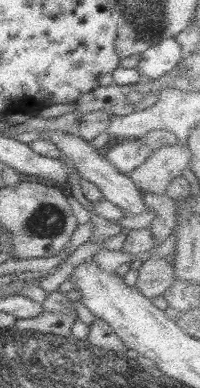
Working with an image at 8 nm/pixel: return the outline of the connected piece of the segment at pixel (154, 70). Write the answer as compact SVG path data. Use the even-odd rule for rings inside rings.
M174 38L163 39L141 53L136 70L144 80L157 81L162 75L172 71L179 61L183 61L181 49L181 45Z

